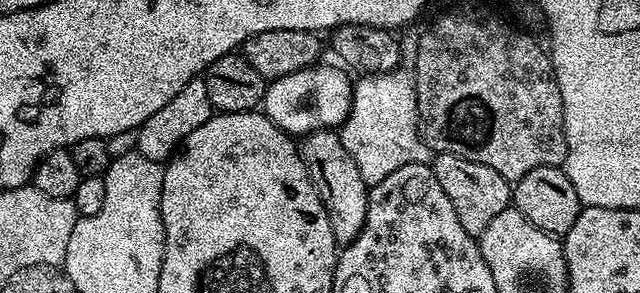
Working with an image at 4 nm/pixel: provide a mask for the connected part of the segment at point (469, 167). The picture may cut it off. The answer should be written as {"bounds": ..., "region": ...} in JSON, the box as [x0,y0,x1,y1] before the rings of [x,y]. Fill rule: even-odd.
{"bounds":[430,151,513,237],"region":[[[442,151],[433,158],[430,166],[438,177],[438,185],[442,185],[446,197],[450,197],[450,205],[454,205],[454,213],[458,213],[458,221],[466,233],[479,237],[498,213],[509,210],[513,184],[502,177],[502,173],[494,173],[490,165],[478,165],[478,161]]]}

